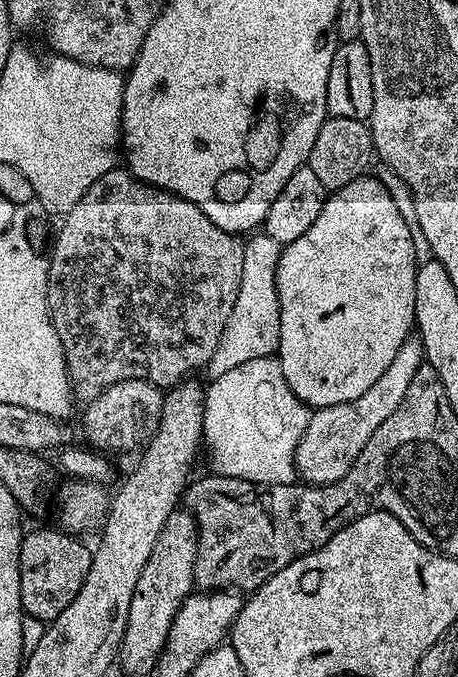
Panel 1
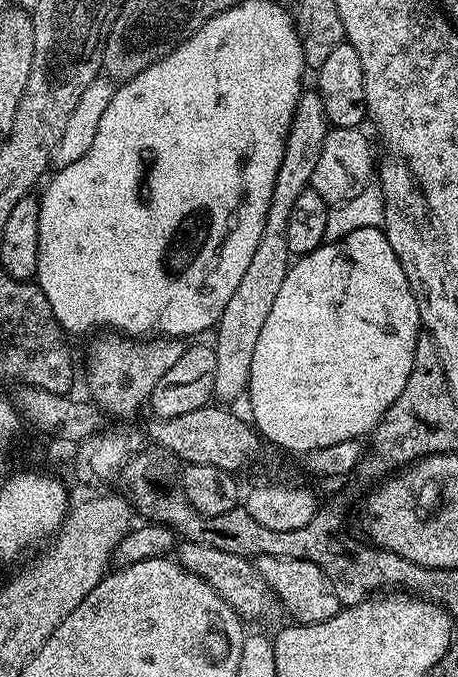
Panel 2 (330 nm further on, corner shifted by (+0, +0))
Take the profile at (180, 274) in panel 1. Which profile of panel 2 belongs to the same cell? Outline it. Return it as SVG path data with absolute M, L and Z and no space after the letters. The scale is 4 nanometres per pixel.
M120 334L97 335L88 348L88 392L101 413L132 416L149 403L157 382L182 358L185 345L176 338L125 338Z

